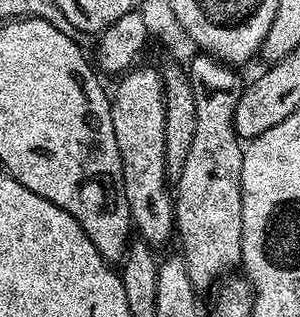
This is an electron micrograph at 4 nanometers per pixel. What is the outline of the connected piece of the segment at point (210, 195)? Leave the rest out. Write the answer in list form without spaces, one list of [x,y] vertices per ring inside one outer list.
[[[197,53],[187,63],[195,97],[195,137],[191,140],[191,153],[187,153],[187,165],[175,180],[175,235],[181,238],[179,254],[187,265],[187,277],[191,277],[191,285],[199,293],[205,293],[208,287],[216,288],[219,280],[241,262],[243,147],[233,130],[233,114],[243,82],[233,71],[236,70],[230,64],[204,53]]]

